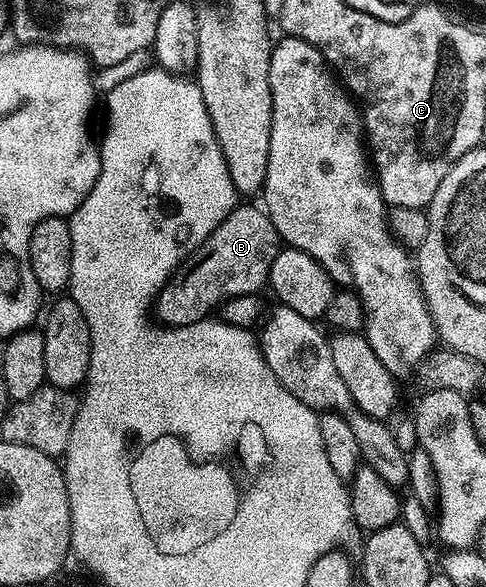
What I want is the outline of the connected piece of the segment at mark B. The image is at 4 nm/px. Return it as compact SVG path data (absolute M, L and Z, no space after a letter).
M245 204L235 206L234 211L208 236L208 240L204 240L204 244L195 248L178 265L174 275L168 279L162 291L154 299L152 307L153 317L158 317L159 320L157 319L157 321L163 327L196 324L209 315L206 313L213 306L214 309L221 307L222 303L236 296L258 294L261 291L261 286L265 287L267 285L272 260L276 260L280 249L280 239L272 220L266 215L265 209L255 206L245 206Z

